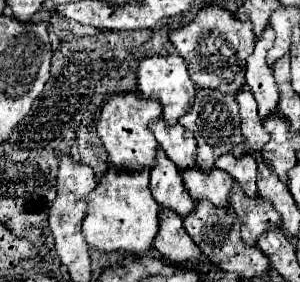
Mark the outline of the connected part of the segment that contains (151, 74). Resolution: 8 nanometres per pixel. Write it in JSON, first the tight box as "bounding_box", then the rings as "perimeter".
{"bounding_box":[138,53,196,125],"perimeter":[[[178,53],[150,55],[150,57],[142,59],[138,65],[138,91],[144,97],[156,97],[162,103],[164,121],[174,125],[188,111],[188,107],[192,107],[192,101],[196,95],[196,85],[188,77],[188,65]]]}

